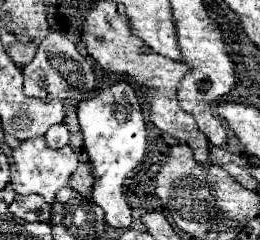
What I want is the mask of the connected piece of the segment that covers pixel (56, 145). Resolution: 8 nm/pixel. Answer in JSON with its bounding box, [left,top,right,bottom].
[45,124,69,150]

